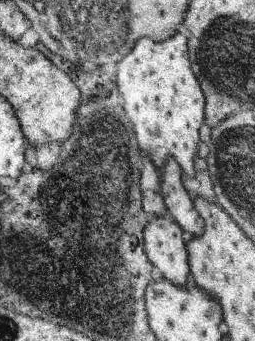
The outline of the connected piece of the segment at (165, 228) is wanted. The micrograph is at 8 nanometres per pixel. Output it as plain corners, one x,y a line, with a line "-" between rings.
169,216
149,217
143,228
144,255
173,285
185,284
189,275
186,236

